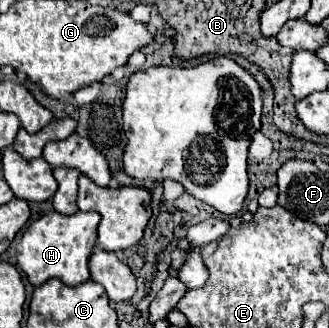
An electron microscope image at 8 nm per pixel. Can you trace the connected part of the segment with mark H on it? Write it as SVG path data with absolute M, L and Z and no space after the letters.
M48 212L32 222L22 240L16 246L18 266L26 272L32 286L40 286L50 278L58 278L68 286L78 286L90 280L88 258L96 246L98 212L76 212L74 216L62 216L60 212Z

